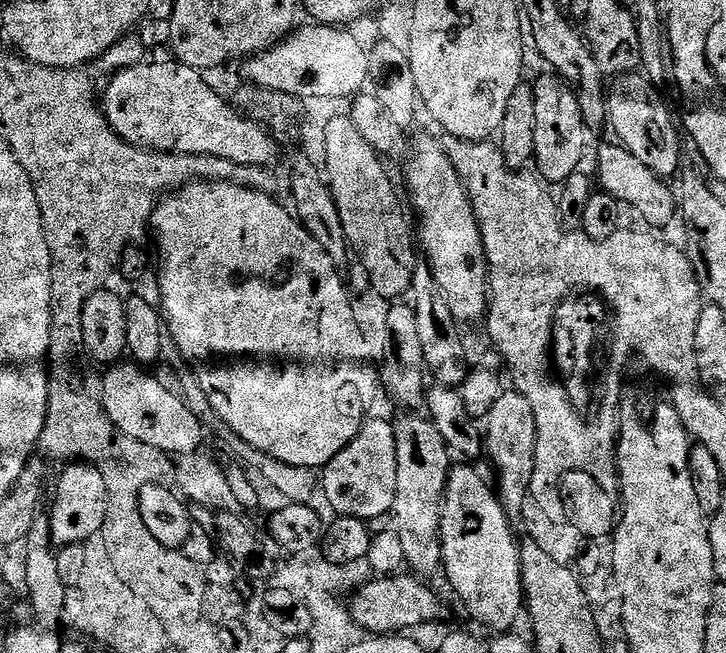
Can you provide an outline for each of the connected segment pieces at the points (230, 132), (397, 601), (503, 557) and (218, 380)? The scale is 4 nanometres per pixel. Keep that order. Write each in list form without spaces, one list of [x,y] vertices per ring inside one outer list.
[[[169,60],[170,62],[141,62],[134,67],[119,69],[107,84],[105,90],[103,87],[100,96],[100,105],[104,111],[104,116],[111,124],[111,128],[122,137],[128,144],[132,144],[138,148],[147,148],[149,151],[166,151],[178,152],[189,156],[221,156],[227,160],[232,160],[235,164],[254,164],[257,166],[272,166],[276,160],[276,140],[277,137],[271,131],[261,124],[250,120],[243,112],[237,111],[235,107],[226,99],[223,100],[206,81],[203,80],[201,69],[186,66],[177,60]]]
[[[393,574],[372,578],[369,584],[355,589],[350,615],[357,629],[368,634],[400,634],[418,624],[426,624],[440,612],[440,600],[415,575]]]
[[[453,467],[448,473],[448,485],[444,491],[444,505],[440,508],[440,541],[442,542],[443,575],[448,575],[452,588],[464,608],[480,624],[493,628],[499,634],[515,629],[516,619],[525,611],[524,583],[520,573],[520,544],[512,533],[510,517],[500,505],[500,497],[472,468]]]
[[[193,182],[167,193],[157,203],[155,210],[152,211],[152,222],[150,225],[151,231],[154,233],[154,240],[156,236],[156,248],[160,251],[161,301],[159,300],[159,303],[162,305],[162,316],[166,321],[166,328],[170,339],[178,346],[180,355],[192,365],[192,371],[195,372],[200,380],[202,390],[206,390],[206,398],[210,398],[210,406],[214,406],[218,418],[222,418],[222,422],[226,422],[226,426],[230,426],[230,430],[234,430],[234,434],[246,438],[246,442],[250,442],[250,446],[254,446],[254,450],[262,450],[262,454],[270,454],[270,458],[278,458],[278,462],[286,462],[290,466],[302,466],[303,468],[320,470],[323,469],[324,465],[329,464],[354,439],[360,427],[363,426],[364,421],[369,419],[371,412],[368,411],[371,410],[372,403],[376,400],[376,392],[378,396],[378,368],[374,363],[373,357],[372,360],[368,357],[368,340],[364,337],[364,332],[360,329],[359,322],[356,321],[356,312],[352,309],[352,300],[348,297],[348,288],[344,285],[343,278],[340,277],[341,269],[332,261],[330,254],[326,254],[326,250],[322,250],[322,246],[318,246],[318,242],[314,242],[314,238],[305,230],[303,224],[296,219],[295,215],[287,207],[285,208],[268,192],[258,192],[254,188],[246,188],[243,184],[231,182]]]

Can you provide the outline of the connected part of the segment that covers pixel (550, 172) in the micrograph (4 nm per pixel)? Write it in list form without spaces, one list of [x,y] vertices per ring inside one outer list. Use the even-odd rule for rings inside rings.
[[[547,74],[540,81],[535,81],[532,89],[534,98],[534,157],[535,167],[540,167],[539,175],[549,185],[559,186],[581,167],[580,159],[584,156],[584,132],[586,125],[578,98],[572,88],[555,74]]]

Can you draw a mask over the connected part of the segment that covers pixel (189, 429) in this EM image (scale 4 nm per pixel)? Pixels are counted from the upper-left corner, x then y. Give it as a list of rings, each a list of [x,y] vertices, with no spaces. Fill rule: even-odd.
[[[134,362],[124,363],[113,365],[102,378],[103,408],[116,428],[135,441],[145,442],[171,456],[201,449],[203,421],[190,410],[187,401],[171,395],[159,384],[153,373]]]

